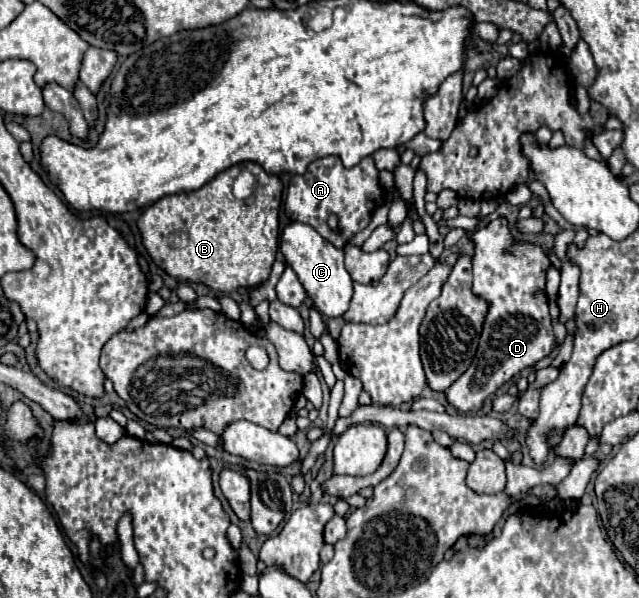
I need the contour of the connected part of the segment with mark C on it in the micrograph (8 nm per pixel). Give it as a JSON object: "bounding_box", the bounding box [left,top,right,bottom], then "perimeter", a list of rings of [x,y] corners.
{"bounding_box":[281,223,353,317],"perimeter":[[[289,223],[281,235],[281,251],[289,267],[297,273],[307,295],[313,299],[315,307],[327,317],[343,317],[353,297],[353,279],[343,265],[343,249],[335,249],[309,225]]]}

